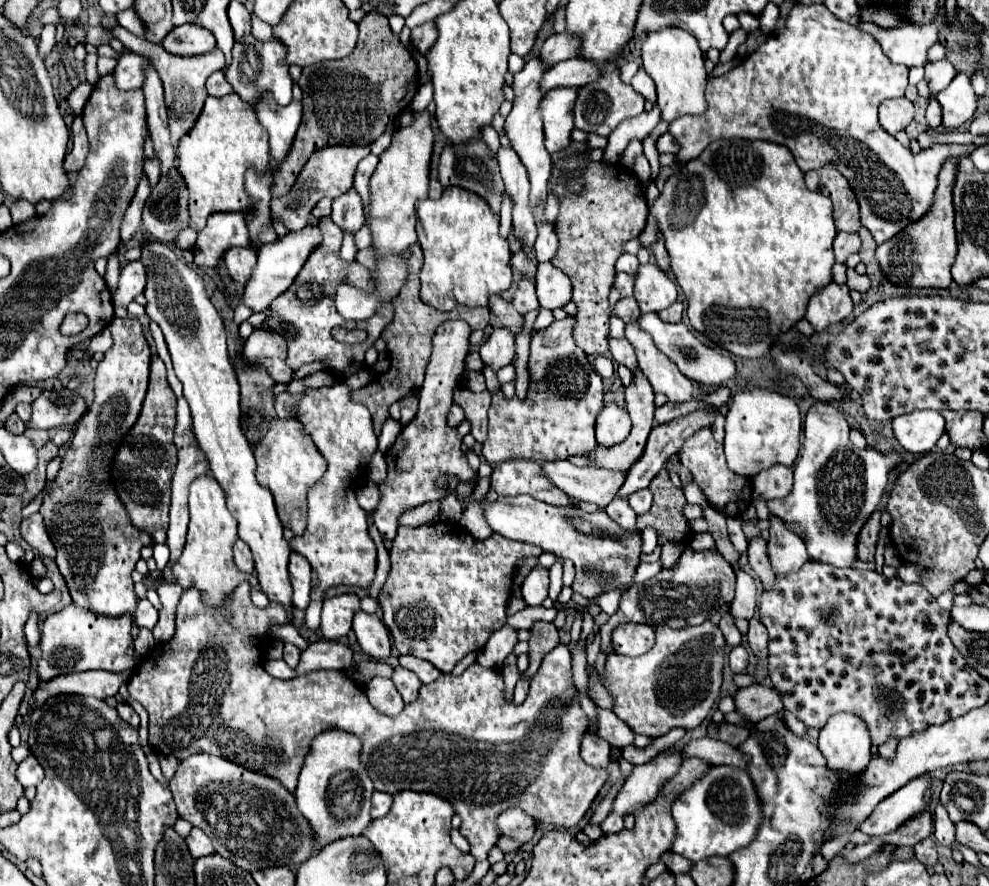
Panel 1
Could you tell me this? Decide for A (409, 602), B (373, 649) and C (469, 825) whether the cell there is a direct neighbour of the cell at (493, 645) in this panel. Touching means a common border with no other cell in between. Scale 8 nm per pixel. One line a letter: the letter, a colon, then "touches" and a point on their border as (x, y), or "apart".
A: touches (492, 634)
B: apart
C: touches (487, 667)

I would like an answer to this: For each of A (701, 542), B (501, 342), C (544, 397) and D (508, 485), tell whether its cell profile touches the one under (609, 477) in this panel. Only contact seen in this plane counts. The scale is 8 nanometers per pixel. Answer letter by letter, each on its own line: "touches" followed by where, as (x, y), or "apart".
A: apart
B: apart
C: touches (554, 460)
D: touches (553, 482)

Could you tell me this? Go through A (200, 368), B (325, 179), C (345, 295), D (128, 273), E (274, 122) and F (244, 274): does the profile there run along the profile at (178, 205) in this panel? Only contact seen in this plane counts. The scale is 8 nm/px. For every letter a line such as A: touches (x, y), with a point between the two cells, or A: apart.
A: touches (161, 241)
B: apart
C: apart
D: apart
E: apart
F: apart

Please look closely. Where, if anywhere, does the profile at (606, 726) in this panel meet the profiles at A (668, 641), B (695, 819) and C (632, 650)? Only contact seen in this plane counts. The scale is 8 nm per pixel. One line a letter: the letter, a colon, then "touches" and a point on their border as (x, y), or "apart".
A: touches (623, 721)
B: apart
C: apart

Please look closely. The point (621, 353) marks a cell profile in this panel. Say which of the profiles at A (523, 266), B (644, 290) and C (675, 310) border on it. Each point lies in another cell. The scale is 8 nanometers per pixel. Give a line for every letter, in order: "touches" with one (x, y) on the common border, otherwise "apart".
A: apart
B: apart
C: apart

